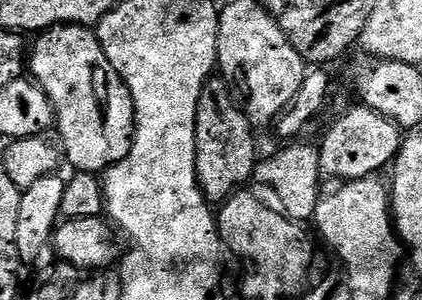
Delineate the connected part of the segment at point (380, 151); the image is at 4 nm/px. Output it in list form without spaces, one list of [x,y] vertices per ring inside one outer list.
[[[366,107],[358,108],[349,110],[344,117],[339,118],[324,135],[323,145],[318,146],[321,159],[319,176],[335,181],[331,183],[346,183],[378,174],[380,172],[378,169],[386,170],[399,154],[401,144],[399,126],[377,111]]]

